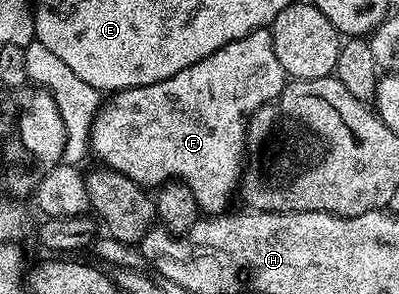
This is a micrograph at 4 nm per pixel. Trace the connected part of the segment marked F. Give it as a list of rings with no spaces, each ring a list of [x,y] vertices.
[[[270,28],[258,29],[241,39],[237,39],[233,43],[229,43],[225,47],[221,47],[217,51],[213,51],[213,55],[201,59],[201,63],[193,63],[193,67],[185,67],[185,71],[177,71],[177,75],[173,75],[161,83],[142,85],[136,89],[123,89],[119,93],[110,94],[100,104],[99,114],[93,119],[91,143],[89,146],[90,156],[92,158],[95,156],[97,159],[95,161],[100,166],[107,166],[113,171],[120,172],[121,175],[128,176],[129,179],[144,187],[150,187],[150,185],[162,187],[172,179],[182,181],[189,187],[189,191],[193,191],[199,208],[204,214],[222,214],[228,208],[226,205],[230,203],[231,196],[235,193],[235,188],[238,185],[240,188],[241,185],[241,178],[245,168],[245,146],[247,144],[247,122],[249,115],[258,111],[262,105],[274,101],[288,80],[287,72],[284,71],[281,67],[281,62],[277,59],[277,51],[273,51],[273,39],[271,38]]]

